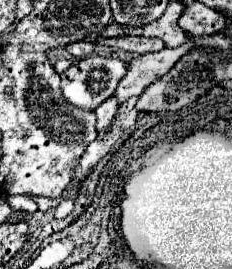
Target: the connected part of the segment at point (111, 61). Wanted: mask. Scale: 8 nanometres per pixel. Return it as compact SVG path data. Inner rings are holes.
M87 56L61 72L61 92L77 108L95 110L115 94L127 64L111 56Z

